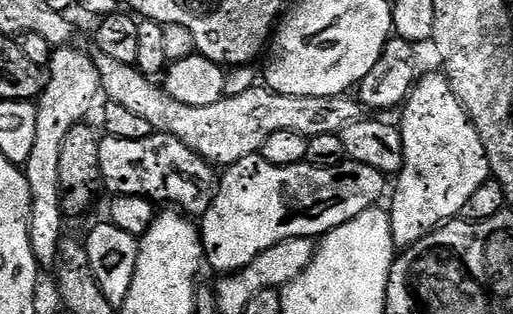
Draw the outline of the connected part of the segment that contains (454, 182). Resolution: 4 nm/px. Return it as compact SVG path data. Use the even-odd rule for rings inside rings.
M441 70L434 71L431 75L423 74L419 78L410 91L410 96L406 98L400 114L404 165L396 176L398 188L394 191L394 200L388 204L388 210L394 246L405 249L423 239L428 233L432 233L443 223L459 218L472 193L476 193L476 189L480 189L480 185L484 185L484 181L491 178L491 174L484 145L480 145L480 133L476 133L476 125L472 125L464 105L460 105L456 93L452 93L452 85Z

